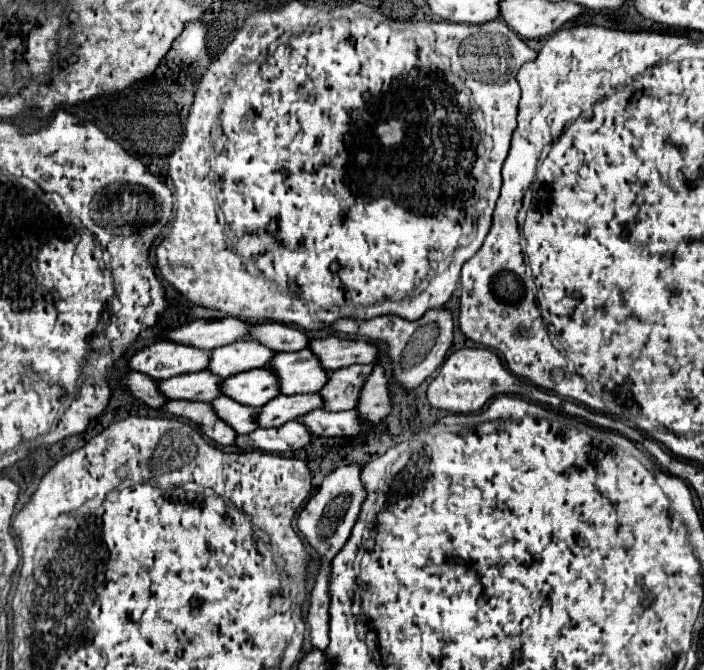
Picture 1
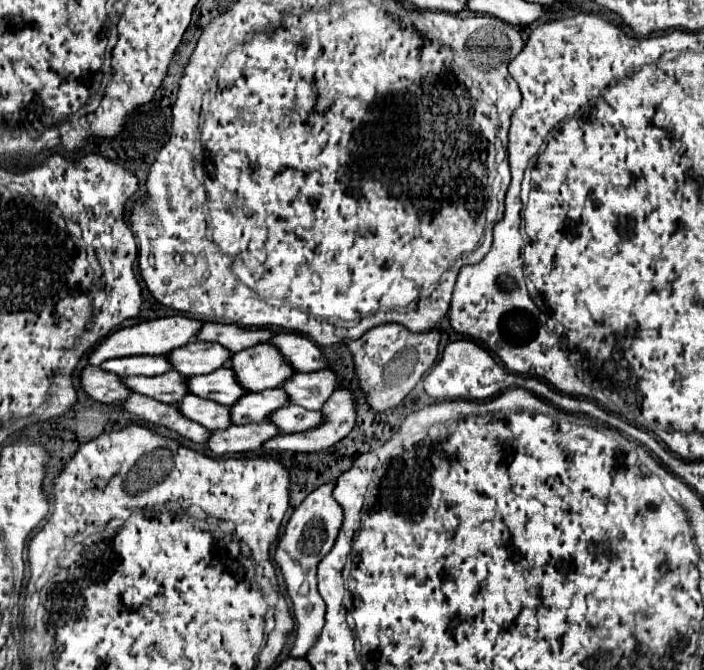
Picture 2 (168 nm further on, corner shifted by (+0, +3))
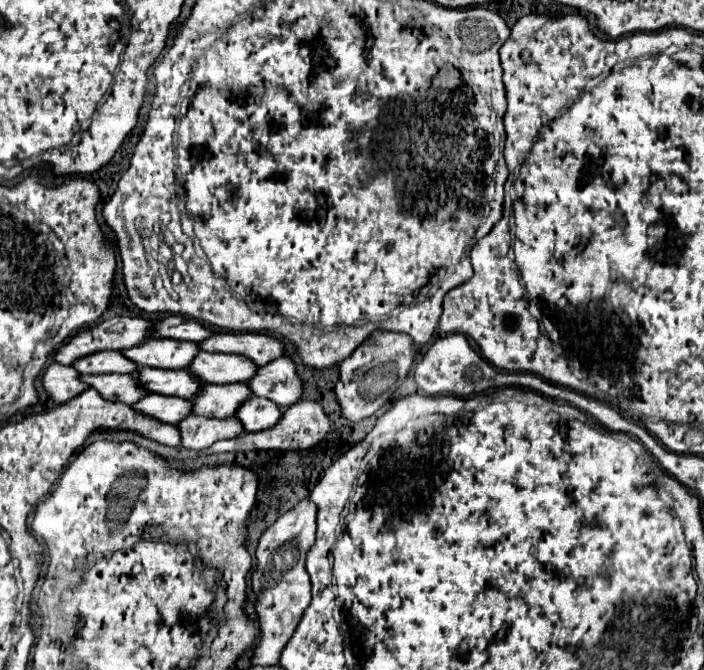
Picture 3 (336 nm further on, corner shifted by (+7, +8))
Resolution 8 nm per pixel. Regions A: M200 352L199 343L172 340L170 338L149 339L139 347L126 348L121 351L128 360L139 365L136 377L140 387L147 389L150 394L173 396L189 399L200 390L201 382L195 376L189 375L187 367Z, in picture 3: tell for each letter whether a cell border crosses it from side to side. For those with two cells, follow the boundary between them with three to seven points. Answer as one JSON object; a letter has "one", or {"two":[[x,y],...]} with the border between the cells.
{"A":{"two":[[139,368],[149,366],[161,369],[186,369]]}}

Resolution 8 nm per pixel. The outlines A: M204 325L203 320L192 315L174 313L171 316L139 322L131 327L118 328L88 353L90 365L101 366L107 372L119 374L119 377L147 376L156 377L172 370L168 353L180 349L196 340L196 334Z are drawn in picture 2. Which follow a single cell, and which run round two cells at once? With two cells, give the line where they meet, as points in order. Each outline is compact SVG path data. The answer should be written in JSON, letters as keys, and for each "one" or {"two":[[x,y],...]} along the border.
{"A":{"two":[[165,356],[163,354],[130,354],[128,356],[110,358],[99,365]]}}

